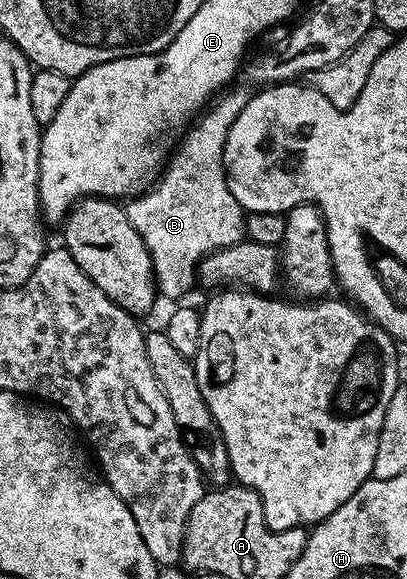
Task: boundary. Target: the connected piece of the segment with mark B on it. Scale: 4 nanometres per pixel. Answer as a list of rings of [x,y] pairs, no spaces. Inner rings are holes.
[[[246,85],[240,86],[239,89],[234,88],[229,88],[222,95],[224,97],[219,96],[185,130],[186,138],[179,143],[175,153],[173,150],[169,154],[158,180],[145,193],[125,202],[124,208],[132,227],[140,231],[140,239],[144,239],[144,247],[148,247],[148,255],[152,259],[154,268],[154,284],[161,296],[162,293],[166,297],[184,296],[190,288],[195,288],[198,265],[208,254],[214,253],[217,249],[238,245],[247,236],[248,214],[240,207],[240,203],[236,203],[236,195],[232,195],[228,187],[226,169],[222,165],[224,143],[228,143],[228,131],[232,131],[232,123],[236,123],[236,115],[240,115],[240,111],[248,107],[252,96],[252,89]]]

